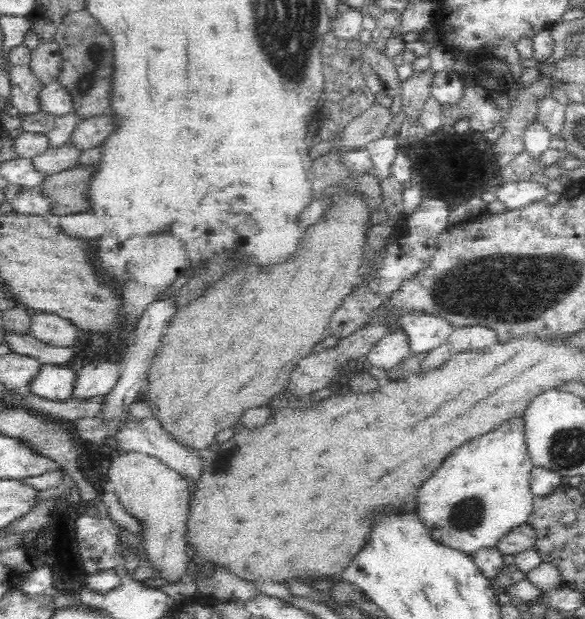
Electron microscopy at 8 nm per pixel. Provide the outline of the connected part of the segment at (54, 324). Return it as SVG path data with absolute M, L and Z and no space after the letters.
M32 312L30 335L53 347L71 348L82 331L73 322L57 314Z

